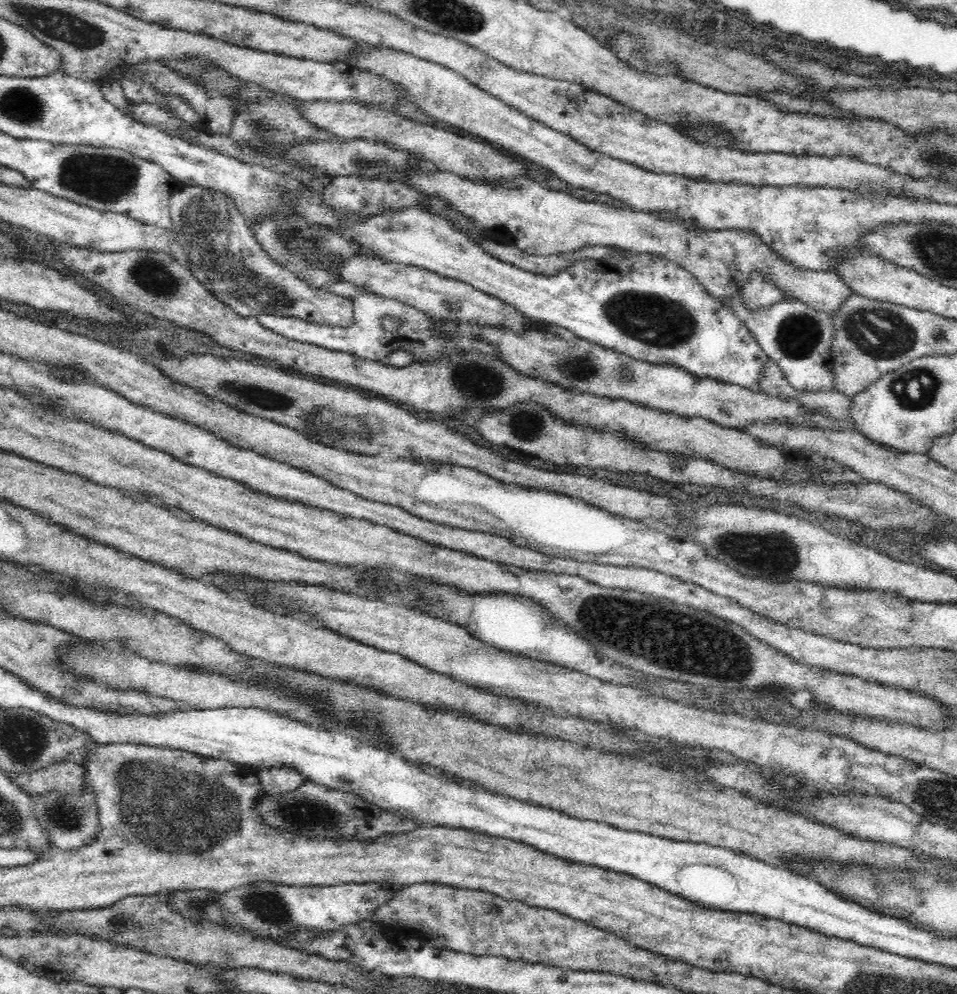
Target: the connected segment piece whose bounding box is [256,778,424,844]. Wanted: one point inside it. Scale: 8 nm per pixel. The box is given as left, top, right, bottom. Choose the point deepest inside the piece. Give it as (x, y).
(313, 811)

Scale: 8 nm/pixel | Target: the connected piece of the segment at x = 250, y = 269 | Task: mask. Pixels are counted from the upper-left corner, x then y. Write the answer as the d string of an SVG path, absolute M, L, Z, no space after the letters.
M188 186L176 191L169 200L172 230L188 255L191 272L206 290L218 300L228 305L240 316L258 317L260 314L294 316L314 323L330 326L352 324L353 302L337 297L329 290L315 290L306 282L299 280L294 273L276 264L260 247L252 233L248 220L240 214L235 202L223 192L201 186Z

